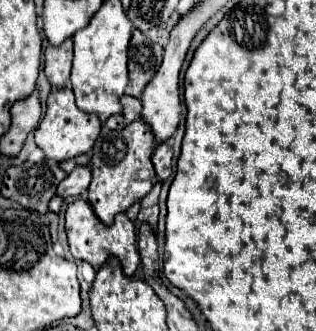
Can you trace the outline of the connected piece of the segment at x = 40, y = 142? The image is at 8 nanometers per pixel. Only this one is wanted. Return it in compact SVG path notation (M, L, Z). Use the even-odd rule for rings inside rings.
M62 87L62 89L56 89L48 95L46 113L44 113L42 121L36 127L34 139L36 139L36 145L46 153L46 157L56 159L56 161L66 161L66 159L72 159L76 155L88 153L92 149L98 133L100 133L98 115L90 115L90 113L80 111L74 103L72 89Z

